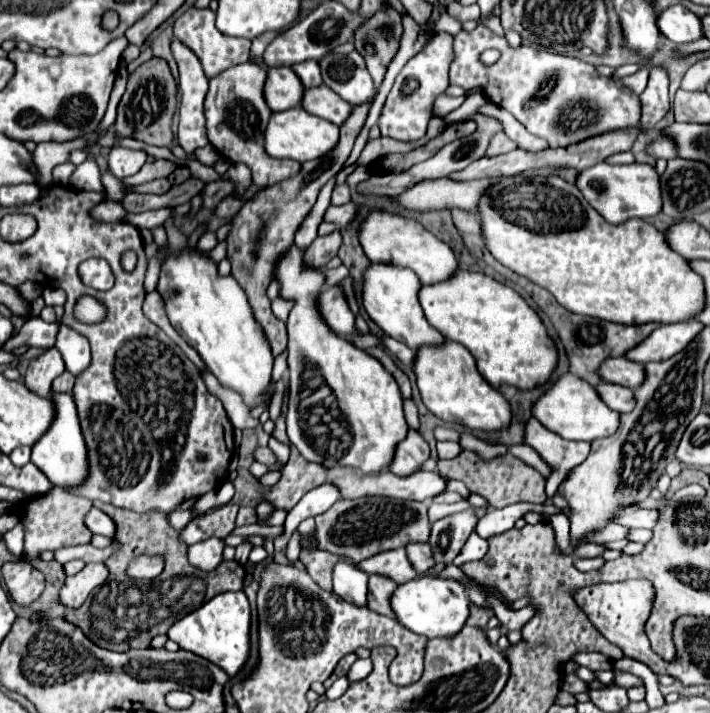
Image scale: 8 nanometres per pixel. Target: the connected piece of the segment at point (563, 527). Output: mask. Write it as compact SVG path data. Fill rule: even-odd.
M556 514L556 516L550 518L550 524L554 528L558 550L562 554L568 554L572 550L572 544L570 544L570 522L568 522L568 518L564 514Z

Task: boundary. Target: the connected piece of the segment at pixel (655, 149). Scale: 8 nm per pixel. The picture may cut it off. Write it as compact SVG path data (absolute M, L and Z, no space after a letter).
M660 136L654 144L650 144L648 152L650 152L652 156L656 156L656 158L666 158L666 160L670 160L670 158L676 156L676 146L674 146L672 140Z

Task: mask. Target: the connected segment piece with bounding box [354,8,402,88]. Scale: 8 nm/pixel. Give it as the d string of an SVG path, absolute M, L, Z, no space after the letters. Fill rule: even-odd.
M386 8L374 14L356 32L356 50L364 56L374 84L380 88L388 64L396 56L402 38L402 18L394 8Z

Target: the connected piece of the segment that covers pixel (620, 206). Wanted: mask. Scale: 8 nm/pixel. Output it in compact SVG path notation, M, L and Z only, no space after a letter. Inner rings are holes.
M600 162L598 166L580 170L576 178L576 186L582 192L582 196L586 198L586 202L590 202L590 206L594 206L594 210L598 210L598 214L602 214L602 218L610 224L612 222L622 224L628 218L654 216L662 210L660 176L648 164L636 162L628 166L612 166L608 162Z

